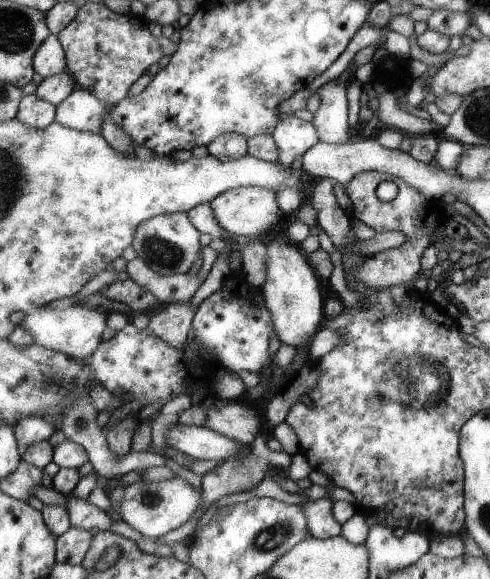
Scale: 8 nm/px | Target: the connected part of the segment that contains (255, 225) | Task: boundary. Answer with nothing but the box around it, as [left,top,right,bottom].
[210,187,279,236]

